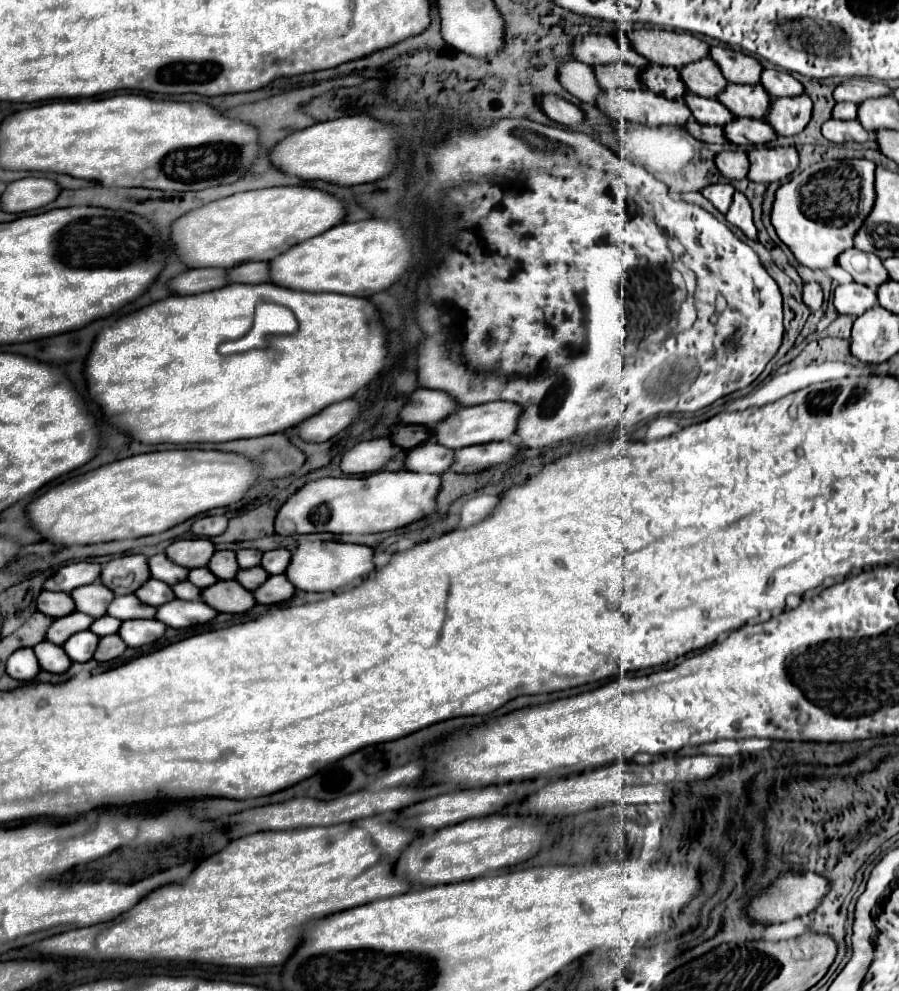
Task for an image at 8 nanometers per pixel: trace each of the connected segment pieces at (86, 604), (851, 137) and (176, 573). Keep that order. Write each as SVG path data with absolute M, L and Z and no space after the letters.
M93 582L87 586L75 588L71 592L71 598L75 602L77 612L83 612L93 618L101 618L107 612L107 606L113 600L113 594L101 582Z
M829 118L823 128L821 134L833 142L833 144L847 144L847 142L867 142L869 140L869 132L863 130L863 126L859 126L857 120L835 120Z
M155 554L149 558L149 572L151 572L151 578L161 580L169 586L173 586L175 582L183 582L187 578L187 570L183 570L181 566L175 566L165 554Z

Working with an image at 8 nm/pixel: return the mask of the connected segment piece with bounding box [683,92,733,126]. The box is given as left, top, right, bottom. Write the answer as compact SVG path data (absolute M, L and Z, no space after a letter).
M685 92L683 102L687 104L687 108L691 110L693 118L701 124L713 124L713 126L723 126L723 122L727 122L733 114L715 98L703 98L691 92Z

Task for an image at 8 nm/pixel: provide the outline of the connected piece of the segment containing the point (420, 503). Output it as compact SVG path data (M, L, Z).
M409 470L401 472L375 472L367 478L319 478L307 482L279 508L275 516L275 532L281 536L311 534L311 532L333 532L333 534L375 534L403 528L417 518L423 518L435 510L435 496L439 492L437 474L417 474Z

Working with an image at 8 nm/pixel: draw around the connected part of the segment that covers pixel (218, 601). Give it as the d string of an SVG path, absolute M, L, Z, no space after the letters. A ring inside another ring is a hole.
M217 580L215 586L201 590L201 600L217 612L239 614L255 606L255 598L249 590L243 590L235 580Z

